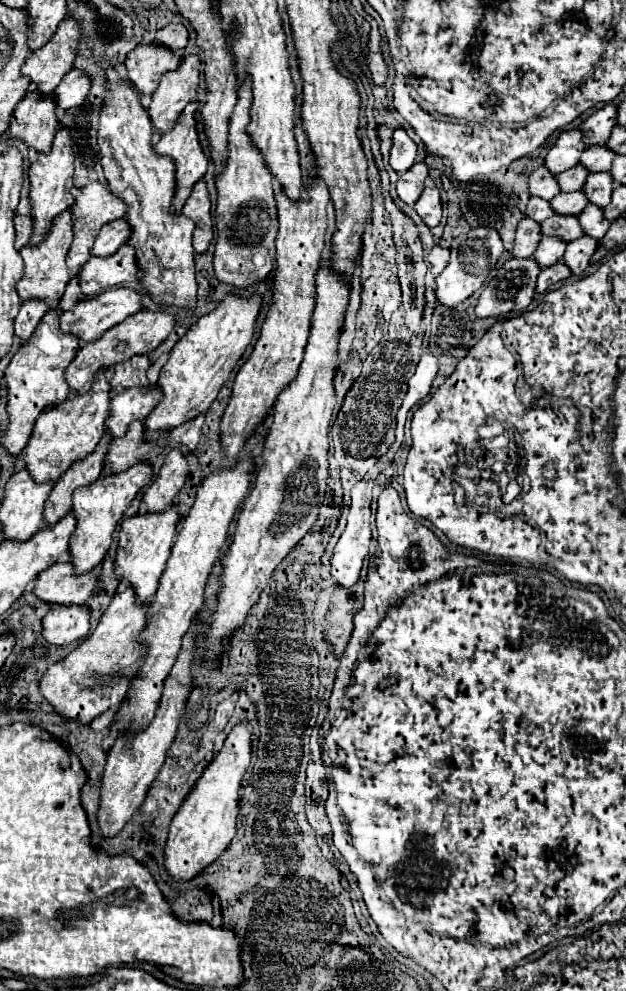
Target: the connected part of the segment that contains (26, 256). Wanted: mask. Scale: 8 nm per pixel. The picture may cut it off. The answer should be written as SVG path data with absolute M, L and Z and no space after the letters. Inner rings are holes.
M66 208L62 214L58 214L58 218L54 218L54 224L50 226L50 232L44 236L44 240L40 244L32 244L32 246L24 246L20 250L22 260L24 260L24 274L20 278L20 282L16 284L16 290L20 292L20 296L24 300L28 298L42 298L42 300L50 300L50 306L54 306L62 294L64 288L70 280L70 272L66 268L66 252L72 244L74 232L72 232L72 208Z

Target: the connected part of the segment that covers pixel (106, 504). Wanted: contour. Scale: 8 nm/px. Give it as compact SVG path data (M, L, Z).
M140 462L128 468L126 472L120 474L102 474L94 484L82 486L74 492L72 508L76 512L76 532L70 538L70 552L72 552L72 564L78 574L90 572L96 564L100 564L114 540L116 526L120 524L126 508L134 500L134 496L152 482L154 470L150 462Z

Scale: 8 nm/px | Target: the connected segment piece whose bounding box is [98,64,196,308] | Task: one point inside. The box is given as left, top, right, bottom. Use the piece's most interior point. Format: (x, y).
(145, 180)

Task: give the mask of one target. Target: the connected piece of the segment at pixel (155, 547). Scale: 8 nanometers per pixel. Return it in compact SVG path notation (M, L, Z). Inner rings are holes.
M170 504L168 510L136 514L122 522L118 534L120 542L116 552L116 574L118 580L126 580L136 588L138 602L150 602L156 594L160 576L166 570L166 562L170 558L174 538L178 534L178 522L180 522L180 514L176 504Z

